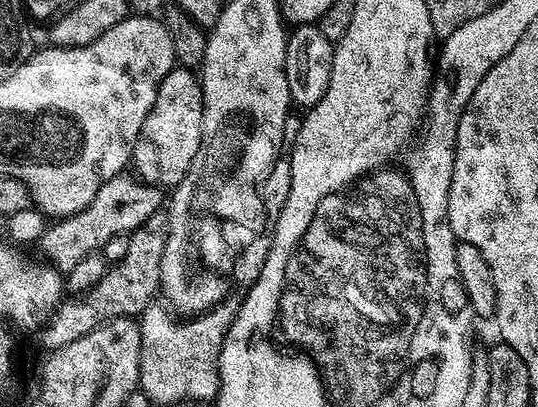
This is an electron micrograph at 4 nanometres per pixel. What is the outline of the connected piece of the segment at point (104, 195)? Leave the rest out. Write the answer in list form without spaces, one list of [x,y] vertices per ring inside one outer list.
[[[130,173],[114,174],[108,182],[101,184],[97,196],[93,196],[93,200],[81,208],[81,212],[52,221],[46,227],[43,237],[38,240],[37,246],[43,249],[43,254],[47,257],[44,259],[56,270],[71,270],[81,260],[85,260],[85,256],[102,251],[106,242],[113,240],[113,236],[130,235],[131,231],[145,224],[145,220],[160,213],[165,198],[159,194],[162,193],[156,187],[136,180]]]

